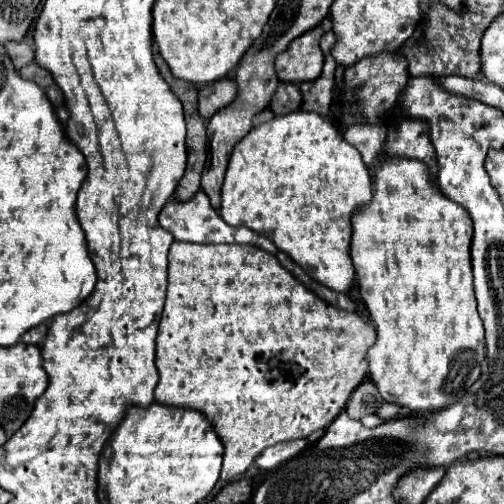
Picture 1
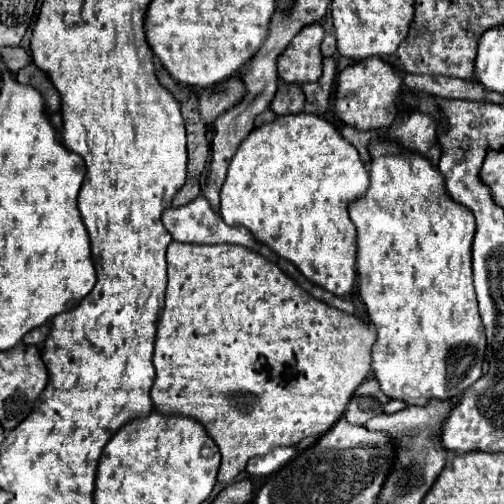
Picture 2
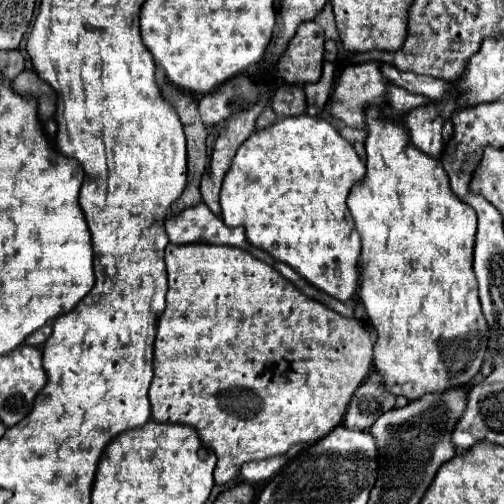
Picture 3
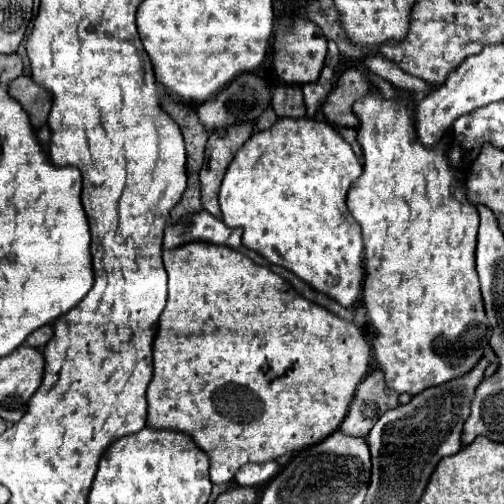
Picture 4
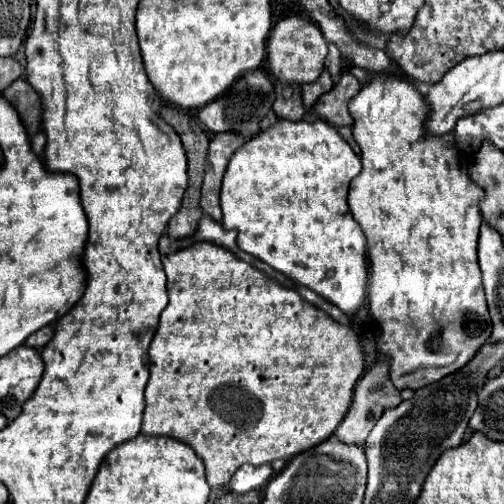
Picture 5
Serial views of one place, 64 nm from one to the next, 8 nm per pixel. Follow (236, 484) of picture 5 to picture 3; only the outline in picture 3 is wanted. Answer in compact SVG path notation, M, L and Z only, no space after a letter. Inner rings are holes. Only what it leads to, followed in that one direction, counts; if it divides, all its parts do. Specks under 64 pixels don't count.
M286 454L272 456L268 460L258 460L258 462L244 464L240 474L246 482L264 482L264 480L272 478L284 464L286 464Z

